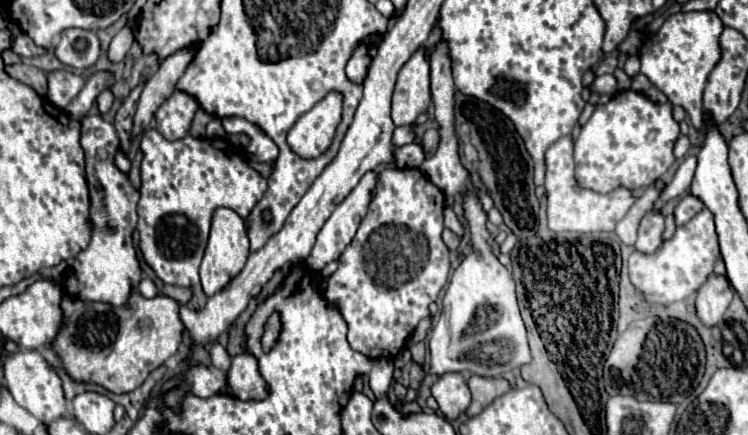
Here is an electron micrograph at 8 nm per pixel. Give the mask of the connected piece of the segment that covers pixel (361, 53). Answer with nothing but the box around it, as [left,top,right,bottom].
[346,43,370,83]

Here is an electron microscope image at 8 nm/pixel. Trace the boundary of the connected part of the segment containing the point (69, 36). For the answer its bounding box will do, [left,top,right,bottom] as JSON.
[56,29,100,69]

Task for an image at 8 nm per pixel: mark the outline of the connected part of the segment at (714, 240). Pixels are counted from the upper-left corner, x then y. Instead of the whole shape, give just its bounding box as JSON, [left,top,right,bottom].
[628,209,720,303]

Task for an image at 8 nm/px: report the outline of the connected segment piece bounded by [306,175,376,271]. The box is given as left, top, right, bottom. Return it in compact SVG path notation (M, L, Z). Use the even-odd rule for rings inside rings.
M364 175L364 177L360 179L360 183L350 191L350 195L348 195L348 197L334 209L334 213L328 217L328 221L324 223L324 227L320 229L320 233L318 233L318 237L316 237L316 243L314 243L314 249L312 249L310 257L306 259L306 263L308 263L308 267L310 267L312 271L320 271L326 263L336 261L336 259L342 255L342 251L346 249L346 245L352 241L352 237L354 237L354 233L356 233L356 229L358 229L362 217L364 217L366 211L368 211L368 205L370 205L370 201L372 201L372 191L374 191L374 187L376 187L376 175Z

